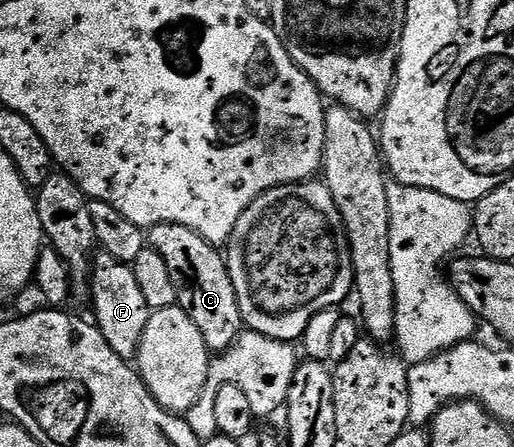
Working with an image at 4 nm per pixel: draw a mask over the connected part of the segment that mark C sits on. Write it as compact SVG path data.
M172 223L150 228L149 243L164 258L176 287L178 306L183 308L193 325L201 329L208 352L229 350L245 324L239 308L240 292L235 291L226 261L215 252L218 251L216 244L206 243L196 231Z

